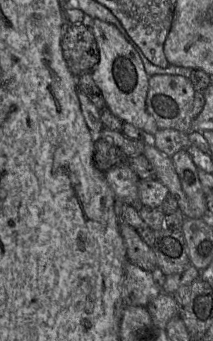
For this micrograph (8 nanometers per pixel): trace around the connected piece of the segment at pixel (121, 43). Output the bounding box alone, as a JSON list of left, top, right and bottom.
[87,18,159,135]

